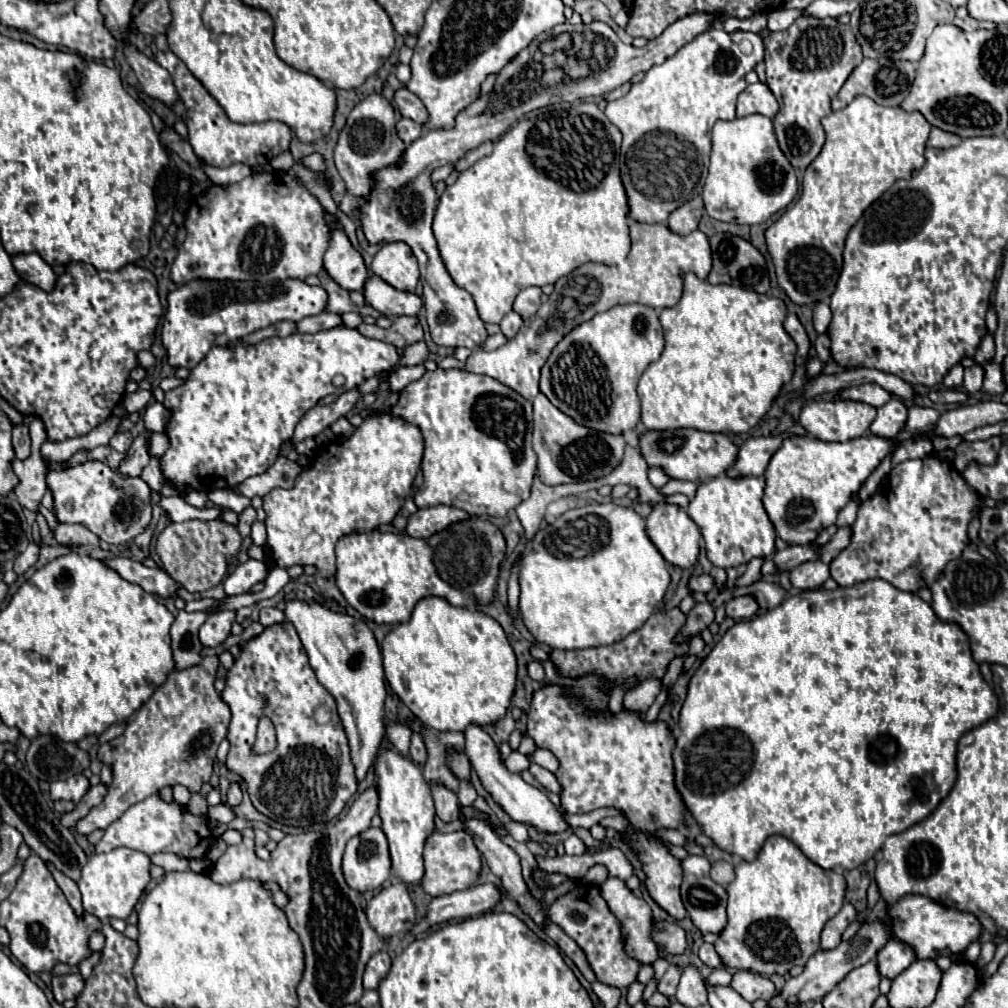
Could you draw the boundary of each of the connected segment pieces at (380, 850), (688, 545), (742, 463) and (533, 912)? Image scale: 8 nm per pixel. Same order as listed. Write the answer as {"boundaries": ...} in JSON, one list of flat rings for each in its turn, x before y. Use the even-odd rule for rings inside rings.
{"boundaries":[[[369,827,367,831,349,839,343,855,343,875,351,889,365,893,373,891,389,879,391,857,387,837,381,829]],[[665,503,655,505,647,517,647,533,671,565,689,569,697,563,701,531,681,507]],[[797,423,791,429,779,433,779,435,769,435,769,437,751,437,747,439,737,455,735,465,727,471,727,475,737,477,737,475,753,475,753,477,763,477,765,467,771,459,771,455,781,447,781,443,787,437,795,435,807,435,807,431]],[[461,817,463,821,463,831,469,833,475,841,475,847,481,851,481,855,487,859,491,871,501,877,501,885,503,889,509,893,511,899,515,899,521,909,537,923,537,925,543,925,543,911,541,911,541,905,539,901,531,899,531,895,527,893,527,887,525,887,525,881,521,877,521,865,519,865,519,857,517,853,507,847,499,835,485,823,485,821,479,821,479,819,465,819]]]}

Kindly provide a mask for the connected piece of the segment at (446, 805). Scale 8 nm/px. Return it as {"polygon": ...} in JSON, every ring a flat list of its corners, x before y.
{"polygon":[[431,785,431,793,433,793,433,801,435,801,435,811,437,817,441,821,455,821,455,817,459,817,459,801,457,795,445,787,439,785]]}

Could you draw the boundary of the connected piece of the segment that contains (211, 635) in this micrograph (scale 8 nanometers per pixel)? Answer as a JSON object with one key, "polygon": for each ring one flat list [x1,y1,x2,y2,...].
{"polygon":[[219,611,207,617,207,621,199,629,199,639,205,647,221,647,223,641,231,633,231,625,235,621,233,611]]}

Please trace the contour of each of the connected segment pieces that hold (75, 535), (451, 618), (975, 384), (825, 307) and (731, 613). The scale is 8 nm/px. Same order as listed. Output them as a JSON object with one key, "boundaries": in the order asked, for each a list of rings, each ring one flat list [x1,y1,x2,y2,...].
{"boundaries":[[[61,523,55,531,55,541,61,545,99,545,99,537,83,525]],[[443,597,421,599,409,621,395,625,381,643,385,677,399,699,427,727,437,731,463,731,469,723,487,725,505,717,515,689,517,661,503,627,487,613,455,607]],[[973,365,973,367,965,369,965,383,963,383,965,391,967,393,975,393,975,391,981,389,981,385,983,385,983,367,981,365]],[[815,303,815,315,813,315,813,325,819,333,827,333,831,323,831,309,829,303]],[[735,597,725,605,727,617,741,621,741,619,751,619,757,613,759,605,753,601,753,597]]]}

